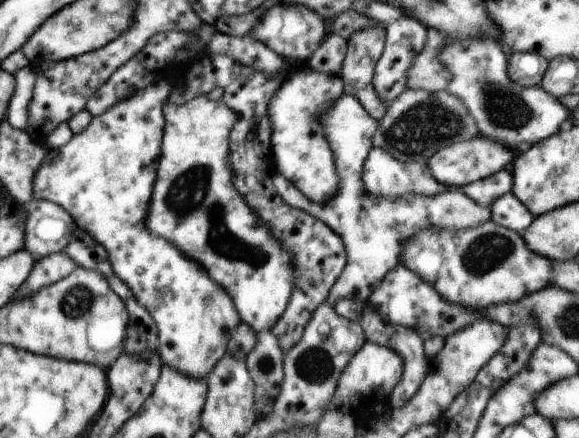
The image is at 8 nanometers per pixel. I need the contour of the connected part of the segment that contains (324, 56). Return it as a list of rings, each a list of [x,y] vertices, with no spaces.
[[[328,33],[319,47],[309,56],[305,64],[316,72],[326,75],[338,74],[346,58],[347,41],[343,37]]]

